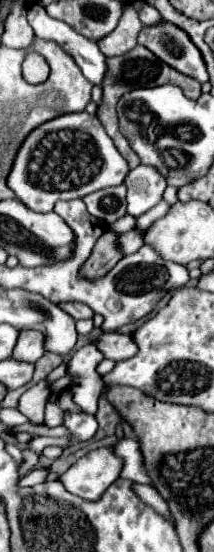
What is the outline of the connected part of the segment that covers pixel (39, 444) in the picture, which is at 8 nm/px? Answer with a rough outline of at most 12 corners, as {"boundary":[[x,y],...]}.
{"boundary":[[37,437],[29,443],[29,448],[41,454],[48,446],[66,446],[68,439]]}

